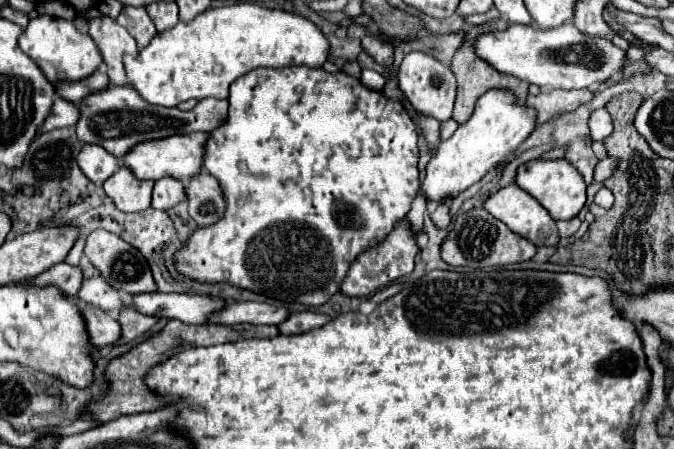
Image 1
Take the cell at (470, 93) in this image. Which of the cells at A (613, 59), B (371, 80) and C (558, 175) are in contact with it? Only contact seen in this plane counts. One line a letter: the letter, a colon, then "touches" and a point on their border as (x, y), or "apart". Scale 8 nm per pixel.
A: touches (490, 63)
B: apart
C: apart

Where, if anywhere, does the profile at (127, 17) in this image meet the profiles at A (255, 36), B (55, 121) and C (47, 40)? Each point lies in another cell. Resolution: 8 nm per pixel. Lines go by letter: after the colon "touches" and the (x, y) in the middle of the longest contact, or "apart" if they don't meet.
A: touches (149, 42)
B: apart
C: apart

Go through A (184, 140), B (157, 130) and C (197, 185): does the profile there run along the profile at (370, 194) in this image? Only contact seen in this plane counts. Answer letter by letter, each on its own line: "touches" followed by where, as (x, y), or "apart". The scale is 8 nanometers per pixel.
A: touches (205, 151)
B: touches (226, 117)
C: touches (223, 193)

